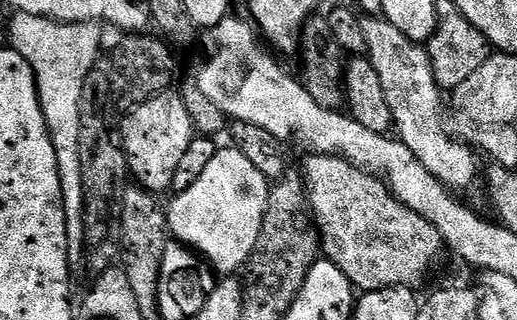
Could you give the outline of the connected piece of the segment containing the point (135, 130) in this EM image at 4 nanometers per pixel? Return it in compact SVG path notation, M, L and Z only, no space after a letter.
M166 91L141 105L134 105L120 118L121 143L125 150L127 169L133 172L132 180L154 195L173 189L175 171L187 147L195 136L193 120L180 92Z

